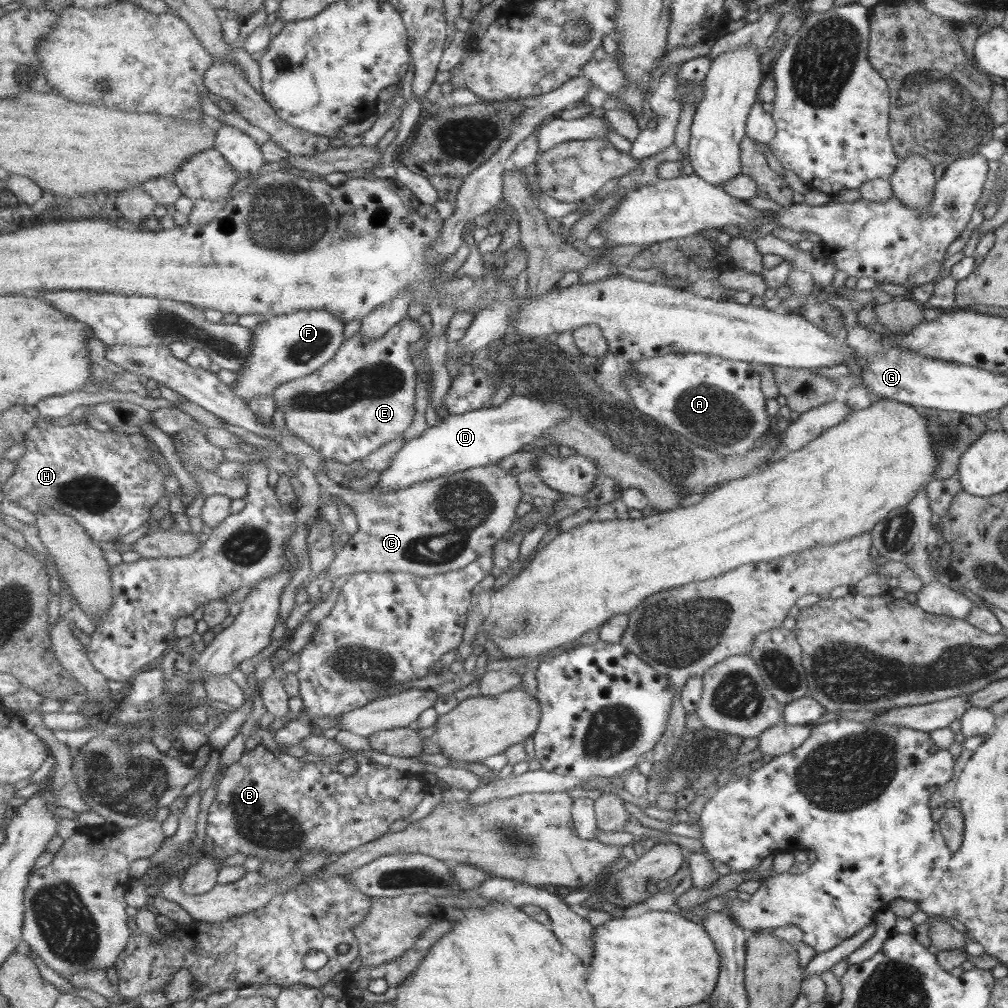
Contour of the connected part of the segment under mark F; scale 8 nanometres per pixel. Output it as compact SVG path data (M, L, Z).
M299 311L262 320L252 329L251 355L231 390L247 406L255 398L273 396L283 384L314 374L335 358L345 342L345 330L346 324L327 311Z

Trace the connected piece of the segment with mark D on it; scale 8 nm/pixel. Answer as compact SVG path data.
M511 396L504 404L496 408L480 409L466 412L465 414L453 414L438 419L438 423L427 428L419 437L405 441L401 449L393 456L391 464L379 476L379 481L372 487L380 493L406 489L416 482L430 481L431 479L451 476L465 470L471 470L483 466L499 465L506 457L523 450L527 444L533 444L533 440L545 438L549 429L566 420L570 411L561 402L543 402L527 396Z

